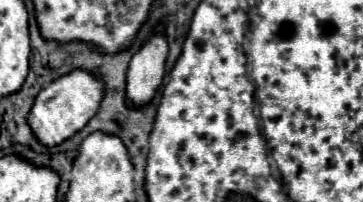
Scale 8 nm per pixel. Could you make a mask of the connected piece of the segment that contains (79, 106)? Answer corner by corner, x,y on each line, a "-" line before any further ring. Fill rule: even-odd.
76,69
76,73
68,73
68,77
58,77
50,85
46,85
30,111
30,127
34,129
40,143
52,147
74,133
78,133
98,111
100,97
104,97
104,85
92,77
92,73
84,73
84,69

